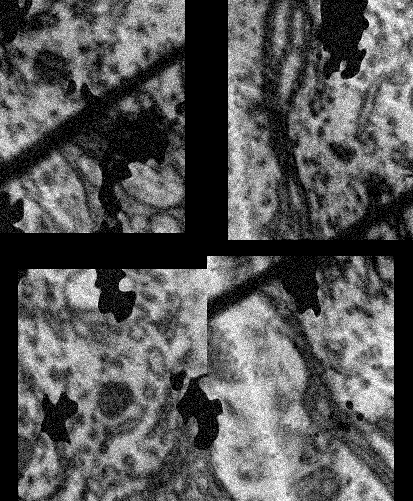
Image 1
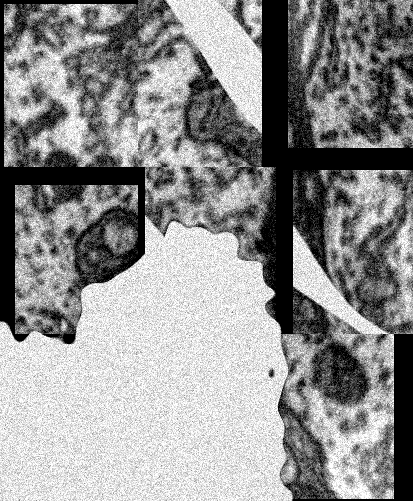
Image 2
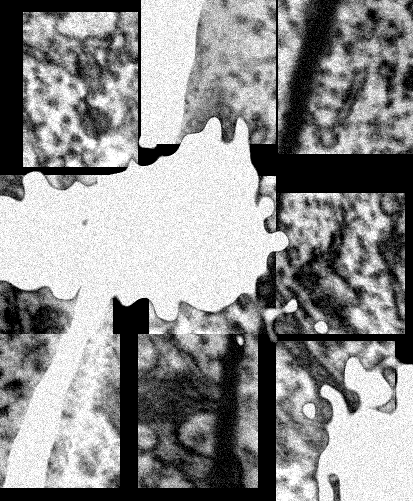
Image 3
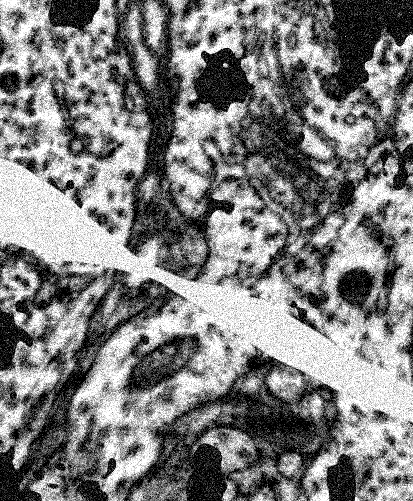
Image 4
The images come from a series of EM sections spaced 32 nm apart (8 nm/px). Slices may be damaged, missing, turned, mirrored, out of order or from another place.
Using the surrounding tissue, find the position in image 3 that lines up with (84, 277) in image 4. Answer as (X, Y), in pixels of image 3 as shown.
(299, 271)

